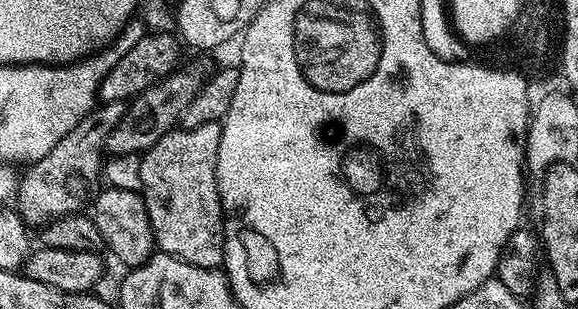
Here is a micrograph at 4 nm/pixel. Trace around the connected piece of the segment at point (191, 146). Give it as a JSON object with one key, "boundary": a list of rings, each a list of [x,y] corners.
{"boundary":[[[219,121],[194,129],[178,127],[140,154],[140,192],[145,198],[156,248],[204,269],[216,269],[225,260],[225,222],[217,190],[220,138]]]}

